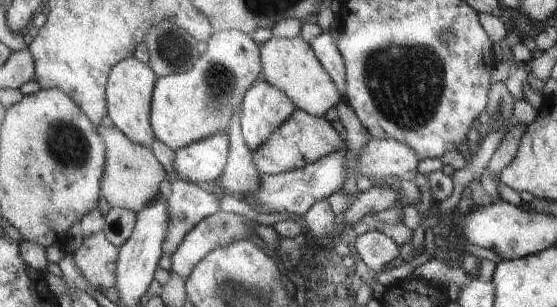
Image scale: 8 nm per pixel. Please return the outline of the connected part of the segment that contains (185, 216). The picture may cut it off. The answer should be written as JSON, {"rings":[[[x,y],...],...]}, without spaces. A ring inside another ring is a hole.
{"rings":[[[172,178],[171,195],[168,199],[168,213],[171,224],[164,241],[164,255],[174,257],[174,253],[184,243],[186,235],[207,217],[222,209],[222,197],[202,189],[200,185],[180,178]]]}

